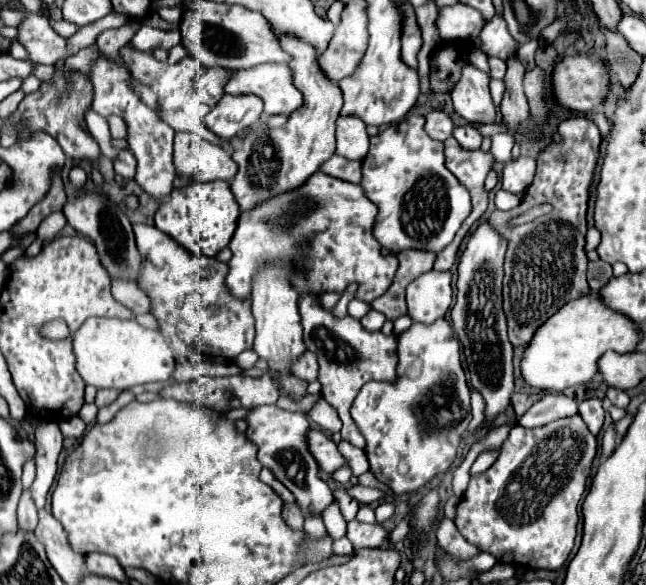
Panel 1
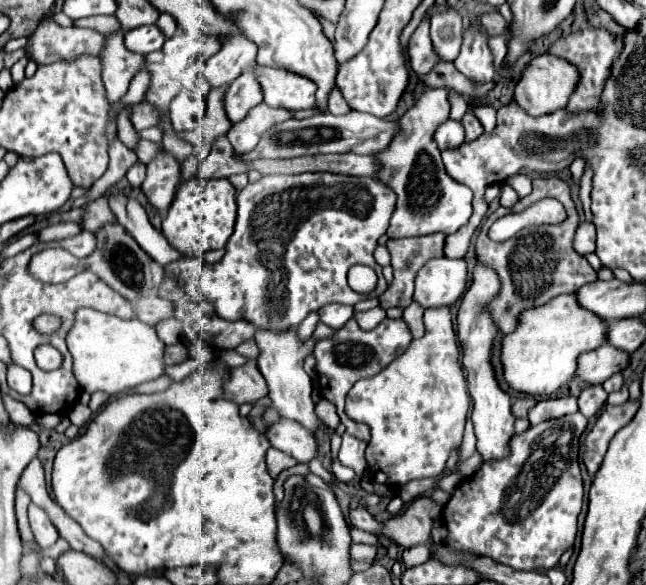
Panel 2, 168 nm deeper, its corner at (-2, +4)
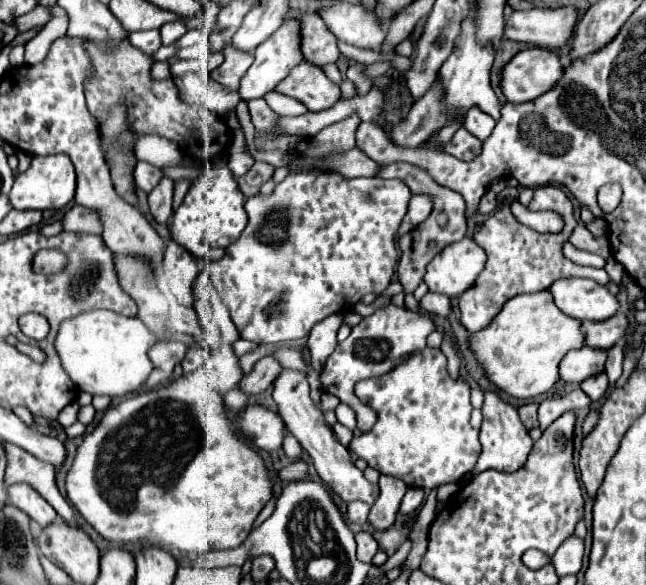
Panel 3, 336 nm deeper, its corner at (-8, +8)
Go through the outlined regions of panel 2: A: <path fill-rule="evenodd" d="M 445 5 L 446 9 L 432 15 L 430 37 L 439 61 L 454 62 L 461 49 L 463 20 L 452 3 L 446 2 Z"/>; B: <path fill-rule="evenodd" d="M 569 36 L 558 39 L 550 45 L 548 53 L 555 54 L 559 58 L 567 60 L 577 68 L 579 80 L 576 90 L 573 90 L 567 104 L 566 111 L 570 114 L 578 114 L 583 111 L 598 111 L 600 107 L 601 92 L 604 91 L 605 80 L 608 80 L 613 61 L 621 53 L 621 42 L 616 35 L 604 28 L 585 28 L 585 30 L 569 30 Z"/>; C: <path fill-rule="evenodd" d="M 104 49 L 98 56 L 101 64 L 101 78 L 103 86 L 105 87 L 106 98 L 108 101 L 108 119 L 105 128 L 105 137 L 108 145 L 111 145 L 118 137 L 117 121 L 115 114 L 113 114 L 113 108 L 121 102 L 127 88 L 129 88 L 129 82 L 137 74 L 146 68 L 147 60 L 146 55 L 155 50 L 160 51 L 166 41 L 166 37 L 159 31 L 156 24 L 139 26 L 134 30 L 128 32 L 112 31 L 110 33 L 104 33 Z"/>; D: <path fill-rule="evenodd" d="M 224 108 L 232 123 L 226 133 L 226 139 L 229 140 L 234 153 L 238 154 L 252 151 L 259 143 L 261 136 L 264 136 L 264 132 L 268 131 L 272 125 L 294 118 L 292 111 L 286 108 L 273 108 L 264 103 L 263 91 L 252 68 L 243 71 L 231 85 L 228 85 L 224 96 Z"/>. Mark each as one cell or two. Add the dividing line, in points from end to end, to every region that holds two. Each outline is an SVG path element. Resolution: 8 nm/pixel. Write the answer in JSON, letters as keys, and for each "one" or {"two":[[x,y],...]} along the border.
{"A":"one","B":"one","C":{"two":[[124,33],[123,44],[131,51],[145,56]]},"D":{"two":[[263,102],[261,101],[254,106],[239,122],[232,124]]}}

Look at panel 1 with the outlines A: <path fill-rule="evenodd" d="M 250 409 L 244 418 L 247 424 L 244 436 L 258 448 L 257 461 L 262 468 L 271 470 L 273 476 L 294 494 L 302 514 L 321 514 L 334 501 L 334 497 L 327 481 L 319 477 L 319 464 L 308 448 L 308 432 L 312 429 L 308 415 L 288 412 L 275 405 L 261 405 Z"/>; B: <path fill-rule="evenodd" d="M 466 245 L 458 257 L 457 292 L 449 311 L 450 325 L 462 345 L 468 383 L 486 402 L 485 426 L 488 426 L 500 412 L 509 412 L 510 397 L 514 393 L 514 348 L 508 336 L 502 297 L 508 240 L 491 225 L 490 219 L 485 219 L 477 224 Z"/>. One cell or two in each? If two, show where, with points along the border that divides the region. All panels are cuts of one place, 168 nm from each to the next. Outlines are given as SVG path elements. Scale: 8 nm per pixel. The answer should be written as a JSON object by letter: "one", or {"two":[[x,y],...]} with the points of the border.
{"A":"one","B":"one"}

